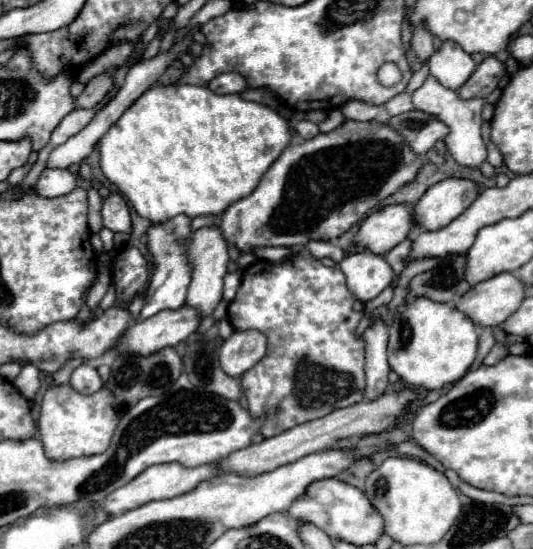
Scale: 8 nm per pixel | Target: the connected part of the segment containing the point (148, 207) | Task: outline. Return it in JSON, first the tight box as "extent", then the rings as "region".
{"extent":[97,84,291,222],"region":[[[157,84],[153,88],[149,88],[147,92],[143,92],[125,112],[123,116],[107,130],[107,134],[97,142],[99,148],[99,166],[105,174],[105,178],[115,184],[119,188],[119,192],[123,196],[127,196],[127,200],[131,202],[131,206],[137,210],[139,216],[151,220],[151,222],[163,222],[169,220],[171,216],[177,214],[187,214],[189,218],[201,216],[201,214],[221,214],[229,204],[249,196],[255,186],[259,184],[261,176],[267,172],[267,168],[279,158],[279,154],[283,152],[283,148],[287,148],[291,142],[291,132],[289,132],[289,122],[285,118],[281,118],[275,110],[271,110],[269,106],[251,102],[251,100],[243,100],[239,94],[215,94],[213,90],[209,90],[207,86],[195,86],[195,84]]]}

